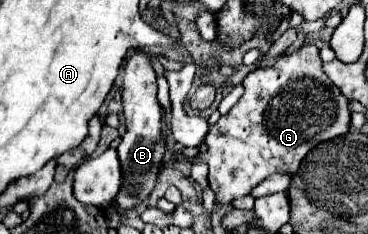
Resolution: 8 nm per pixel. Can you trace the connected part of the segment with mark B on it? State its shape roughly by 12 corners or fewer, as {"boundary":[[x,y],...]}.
{"boundary":[[143,52],[123,66],[127,132],[115,204],[137,208],[163,168],[163,110]]}

